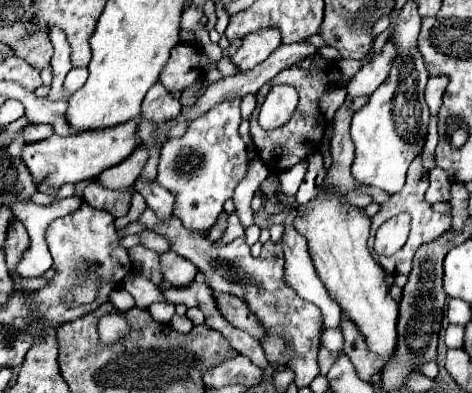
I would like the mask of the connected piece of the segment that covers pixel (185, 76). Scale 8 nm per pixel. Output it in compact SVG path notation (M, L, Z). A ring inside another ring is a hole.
M177 44L171 50L171 58L161 72L159 82L165 86L167 92L181 92L199 78L197 64L199 64L197 48L189 44Z

